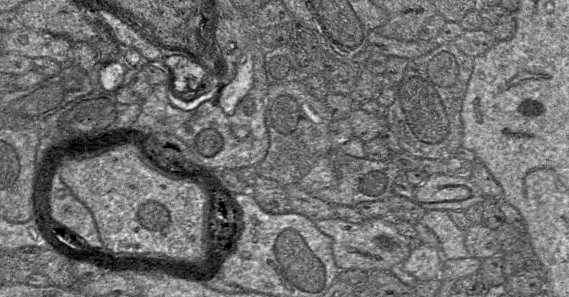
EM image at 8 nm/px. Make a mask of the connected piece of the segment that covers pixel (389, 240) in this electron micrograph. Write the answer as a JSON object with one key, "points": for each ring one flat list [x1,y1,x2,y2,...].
{"points":[[332,217,314,222,323,234,332,239,333,257,339,271,352,269,366,272,390,271,392,267,402,265,411,251,399,235,396,221,391,218,365,219,361,223,350,223]]}

